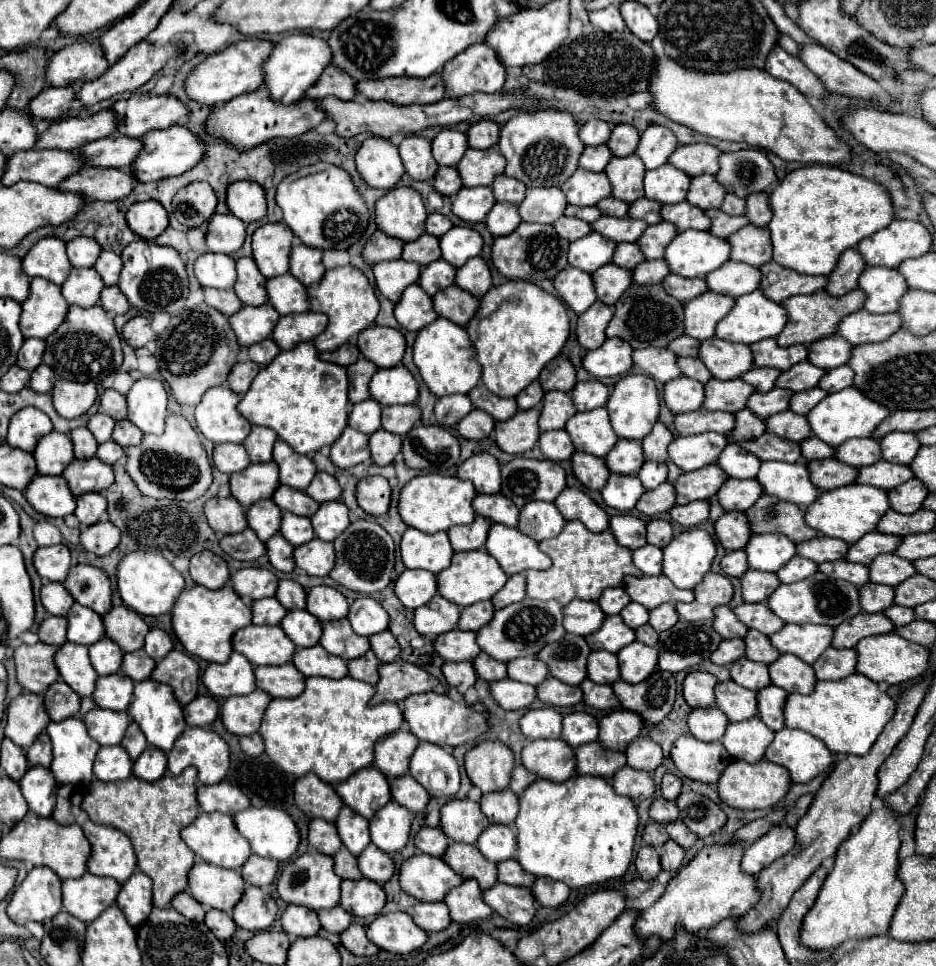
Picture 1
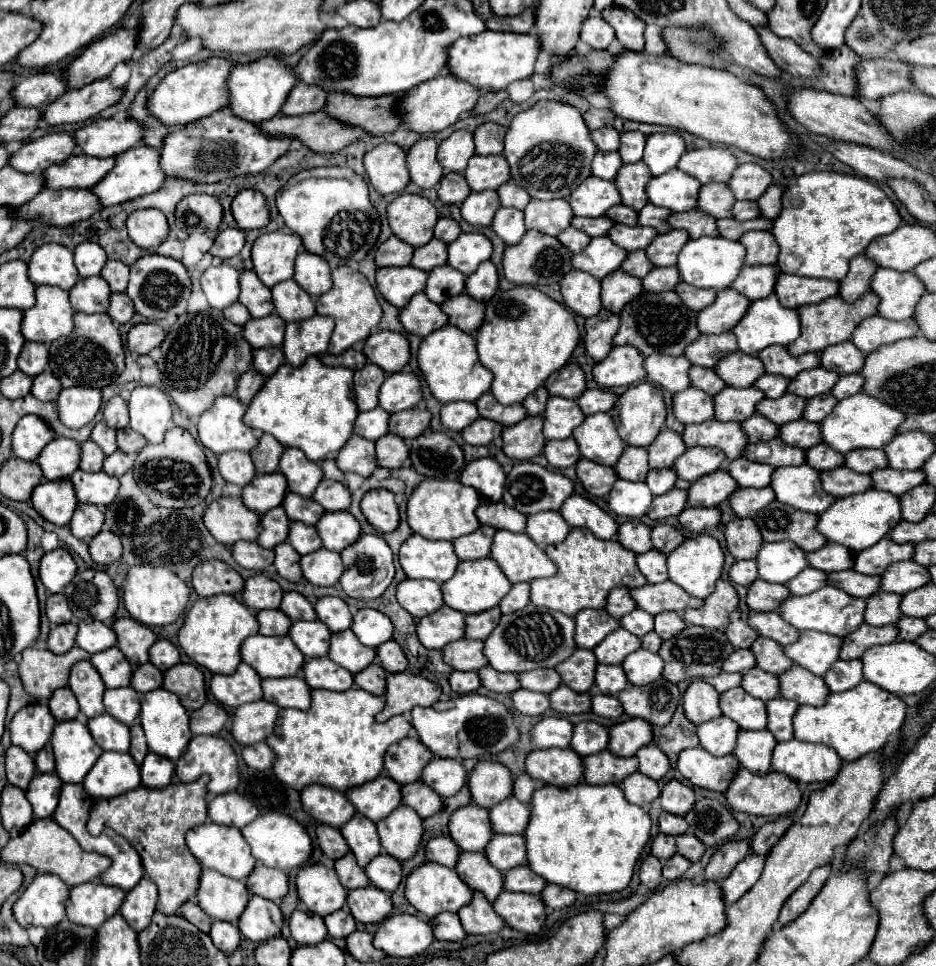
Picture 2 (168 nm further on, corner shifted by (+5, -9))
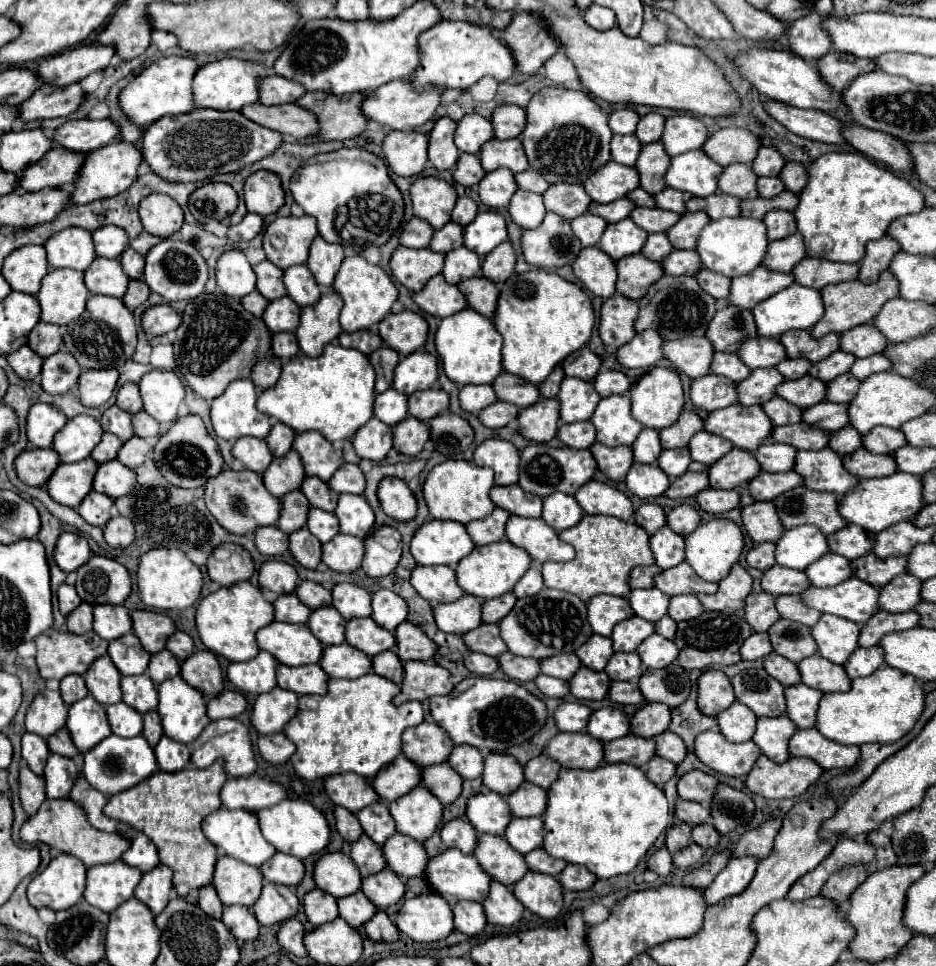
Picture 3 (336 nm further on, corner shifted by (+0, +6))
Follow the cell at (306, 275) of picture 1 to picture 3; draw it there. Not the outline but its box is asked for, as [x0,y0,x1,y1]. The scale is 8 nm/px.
[306,236,344,286]

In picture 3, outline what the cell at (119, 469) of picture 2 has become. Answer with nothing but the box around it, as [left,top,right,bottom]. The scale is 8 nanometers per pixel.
[118,436,150,468]

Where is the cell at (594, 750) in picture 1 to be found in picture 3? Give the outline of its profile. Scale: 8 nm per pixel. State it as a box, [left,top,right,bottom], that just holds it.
[604,734,654,766]

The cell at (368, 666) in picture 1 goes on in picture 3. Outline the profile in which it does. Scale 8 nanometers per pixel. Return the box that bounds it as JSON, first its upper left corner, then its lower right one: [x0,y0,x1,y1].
[372,650,402,684]

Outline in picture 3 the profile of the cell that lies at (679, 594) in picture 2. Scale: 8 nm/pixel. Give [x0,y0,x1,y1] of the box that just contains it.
[654,562,716,596]

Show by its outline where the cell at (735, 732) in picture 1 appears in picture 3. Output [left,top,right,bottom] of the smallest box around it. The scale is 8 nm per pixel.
[752,716,794,762]

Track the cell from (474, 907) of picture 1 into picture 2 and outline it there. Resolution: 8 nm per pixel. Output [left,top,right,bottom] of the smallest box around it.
[459,891,505,935]

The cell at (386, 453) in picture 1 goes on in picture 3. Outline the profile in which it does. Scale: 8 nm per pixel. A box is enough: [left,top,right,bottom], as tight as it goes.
[392,416,430,456]

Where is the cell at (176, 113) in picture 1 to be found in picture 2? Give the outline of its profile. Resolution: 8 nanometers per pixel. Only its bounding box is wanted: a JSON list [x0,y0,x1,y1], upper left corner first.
[75,119,143,157]

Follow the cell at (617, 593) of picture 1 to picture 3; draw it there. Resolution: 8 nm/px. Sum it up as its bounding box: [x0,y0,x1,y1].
[630,564,662,590]

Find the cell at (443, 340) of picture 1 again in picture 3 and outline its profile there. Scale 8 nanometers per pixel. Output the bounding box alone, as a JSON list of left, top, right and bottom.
[436,308,502,386]

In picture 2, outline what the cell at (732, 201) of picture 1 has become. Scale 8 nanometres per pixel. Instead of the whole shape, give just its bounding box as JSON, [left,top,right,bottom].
[733,201,759,221]

